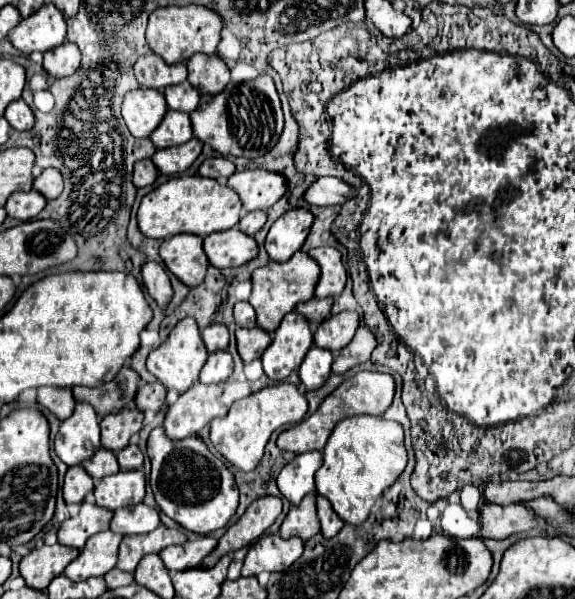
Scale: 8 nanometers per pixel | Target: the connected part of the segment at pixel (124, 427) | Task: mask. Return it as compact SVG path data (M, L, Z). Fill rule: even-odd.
M123 408L115 414L107 414L101 420L101 446L113 452L123 450L131 436L137 434L143 426L143 412Z

